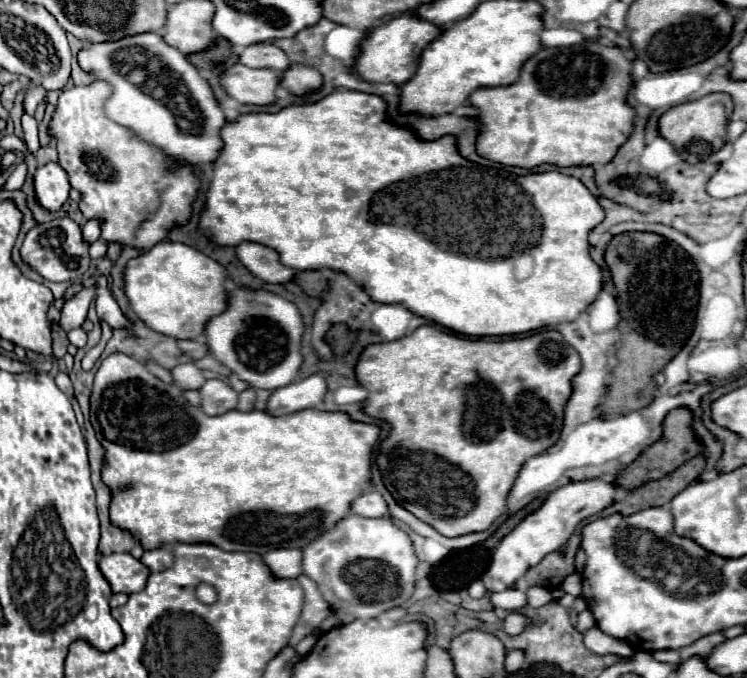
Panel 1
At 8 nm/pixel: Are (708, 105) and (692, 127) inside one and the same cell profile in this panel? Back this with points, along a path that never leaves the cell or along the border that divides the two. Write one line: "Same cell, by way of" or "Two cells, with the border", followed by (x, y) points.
Same cell, by way of (701, 116)

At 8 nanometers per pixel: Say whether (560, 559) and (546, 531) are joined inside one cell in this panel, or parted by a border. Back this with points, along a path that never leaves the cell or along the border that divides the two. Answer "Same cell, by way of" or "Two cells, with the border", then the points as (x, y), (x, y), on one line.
Two cells, with the border (520, 582), (522, 577), (532, 567), (537, 566), (547, 554), (562, 548), (563, 544), (566, 544), (567, 540), (575, 533), (575, 530), (580, 527)

